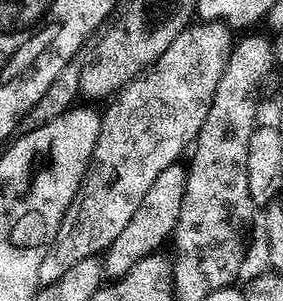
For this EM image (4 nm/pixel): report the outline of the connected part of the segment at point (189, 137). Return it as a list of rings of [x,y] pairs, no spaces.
[[[217,20],[191,23],[190,27],[176,34],[172,46],[168,46],[168,50],[160,54],[155,67],[125,84],[105,105],[106,112],[101,113],[100,134],[90,155],[86,176],[60,222],[60,230],[56,230],[56,238],[47,247],[44,262],[40,262],[39,285],[54,283],[75,266],[76,262],[105,253],[110,244],[116,242],[116,234],[120,234],[120,230],[128,226],[132,214],[136,214],[136,206],[140,206],[144,194],[148,194],[148,186],[156,182],[158,175],[168,165],[179,159],[178,155],[182,151],[185,153],[193,145],[200,126],[204,126],[204,118],[208,118],[220,74],[224,74],[224,66],[230,57],[230,35],[231,29]]]

